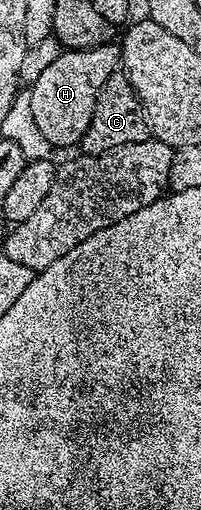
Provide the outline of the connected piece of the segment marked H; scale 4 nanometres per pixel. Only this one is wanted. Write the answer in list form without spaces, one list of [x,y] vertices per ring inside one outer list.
[[[111,41],[100,43],[97,47],[67,49],[57,61],[42,70],[35,83],[30,84],[33,121],[37,121],[41,137],[45,137],[52,148],[82,144],[85,129],[89,129],[89,117],[93,117],[93,105],[97,105],[97,93],[101,93],[101,85],[116,74],[120,63],[120,48]]]

